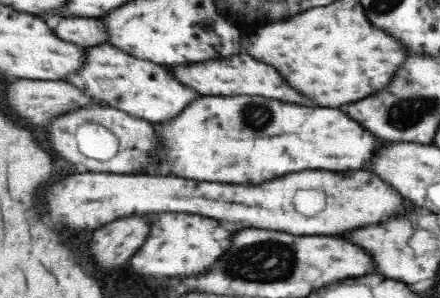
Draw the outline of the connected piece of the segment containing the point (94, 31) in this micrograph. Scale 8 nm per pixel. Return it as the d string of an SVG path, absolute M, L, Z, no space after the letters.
M63 18L54 28L57 36L81 44L81 47L94 47L110 42L108 30L102 19Z

